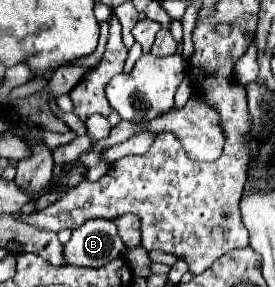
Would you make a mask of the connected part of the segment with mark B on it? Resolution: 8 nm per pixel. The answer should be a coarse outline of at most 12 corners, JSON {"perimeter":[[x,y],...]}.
{"perimeter":[[88,220],[72,232],[64,256],[100,268],[122,254],[112,220]]}

